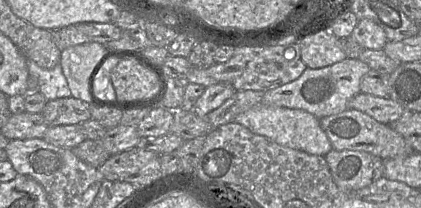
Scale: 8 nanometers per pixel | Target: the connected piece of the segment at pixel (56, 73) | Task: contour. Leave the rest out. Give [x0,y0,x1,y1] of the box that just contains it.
[27,60,71,100]

